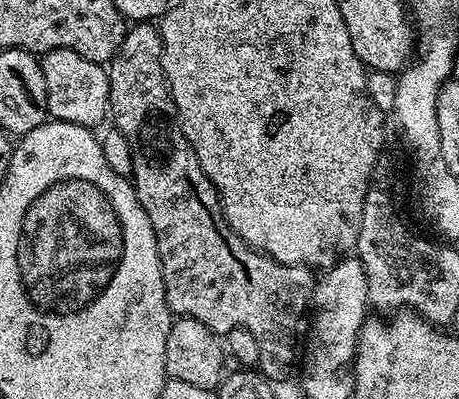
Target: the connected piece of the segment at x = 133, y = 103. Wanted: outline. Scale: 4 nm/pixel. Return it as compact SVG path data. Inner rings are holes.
M135 22L128 27L125 38L121 42L121 46L117 50L117 54L109 62L107 68L107 77L109 78L109 94L111 95L111 106L109 109L110 119L113 121L113 127L121 130L121 134L125 134L125 142L129 142L129 150L133 154L133 170L130 174L130 181L135 186L137 194L137 202L141 202L141 206L145 210L145 214L149 214L149 222L155 231L157 238L157 250L161 258L161 270L163 271L163 281L165 282L165 294L167 295L167 304L171 307L172 313L176 317L182 318L188 316L197 322L201 322L213 333L226 334L234 328L244 328L249 334L253 334L253 338L257 342L257 354L259 355L258 371L266 376L272 382L283 380L291 372L291 367L296 367L297 356L295 360L295 347L300 347L301 336L299 340L299 323L308 315L309 309L313 304L315 294L315 285L317 276L312 269L301 264L278 264L272 256L267 256L263 252L250 248L242 238L227 224L227 219L223 217L223 208L219 205L219 195L213 186L213 182L209 182L209 178L205 174L205 170L201 170L201 162L197 162L197 154L193 154L193 150L189 146L189 142L185 138L185 134L179 125L179 116L177 114L177 106L173 102L171 92L167 89L167 79L163 73L163 63L161 62L161 54L163 53L163 43L161 42L161 34L158 27L151 22Z

